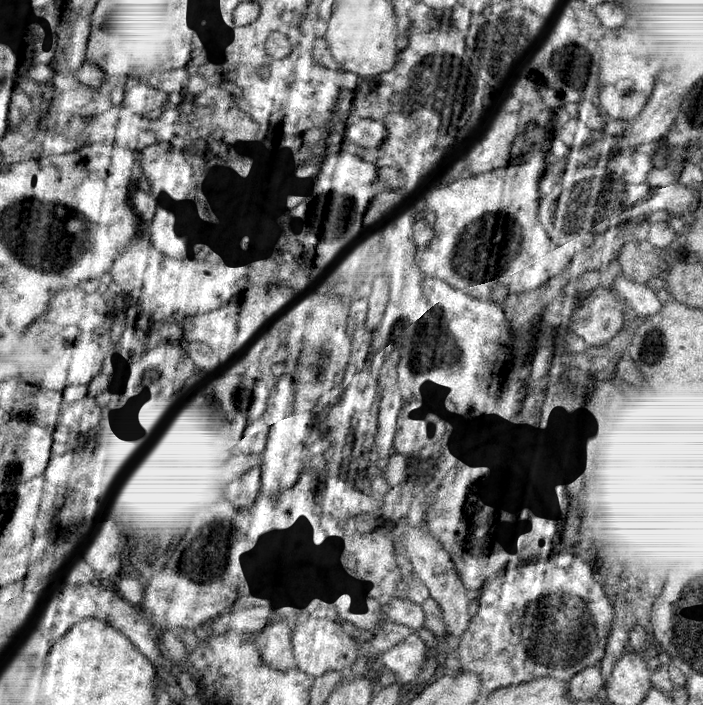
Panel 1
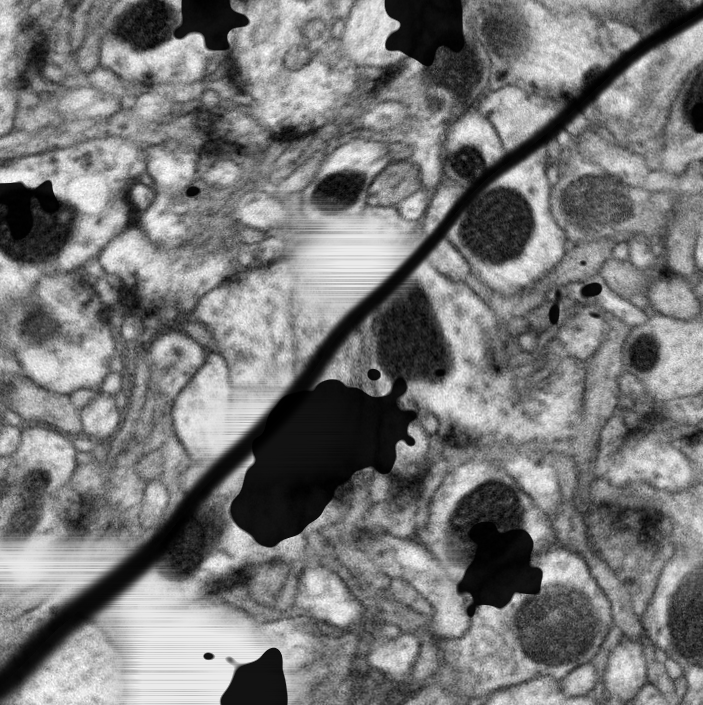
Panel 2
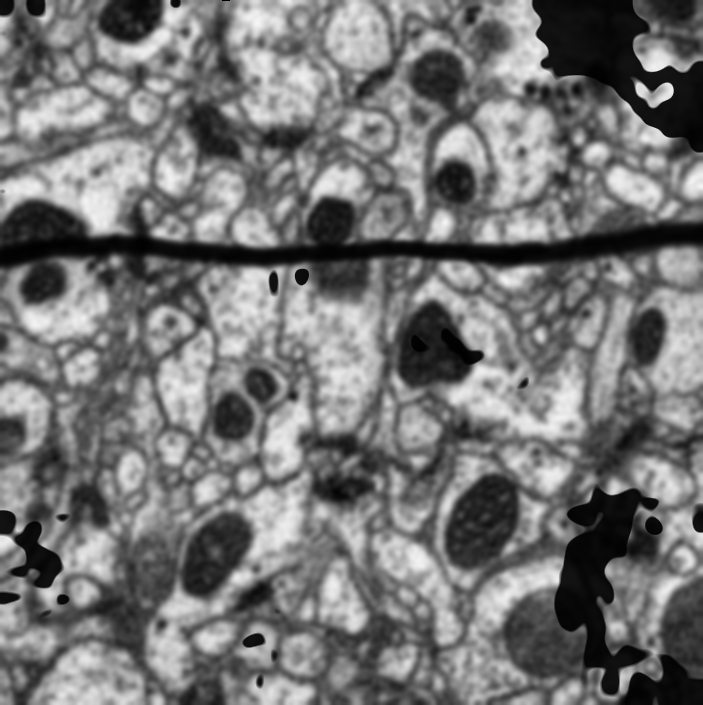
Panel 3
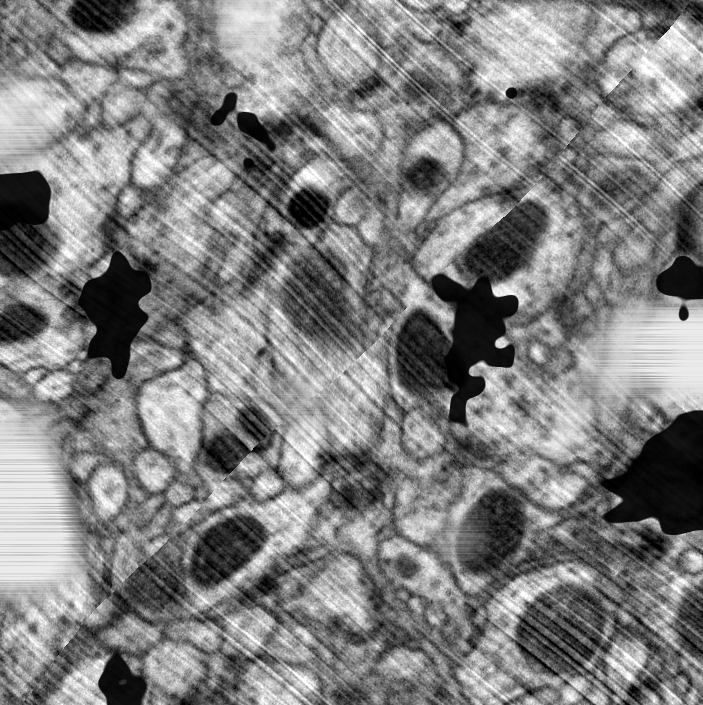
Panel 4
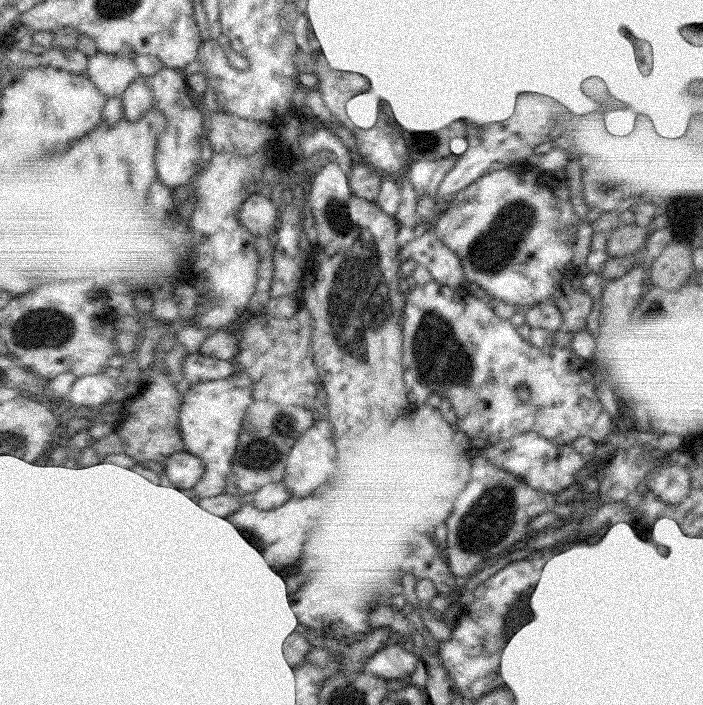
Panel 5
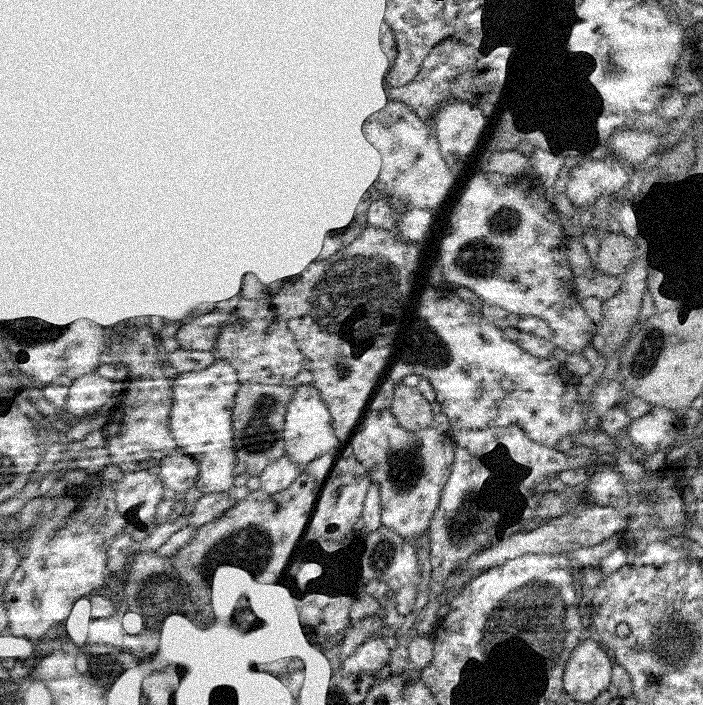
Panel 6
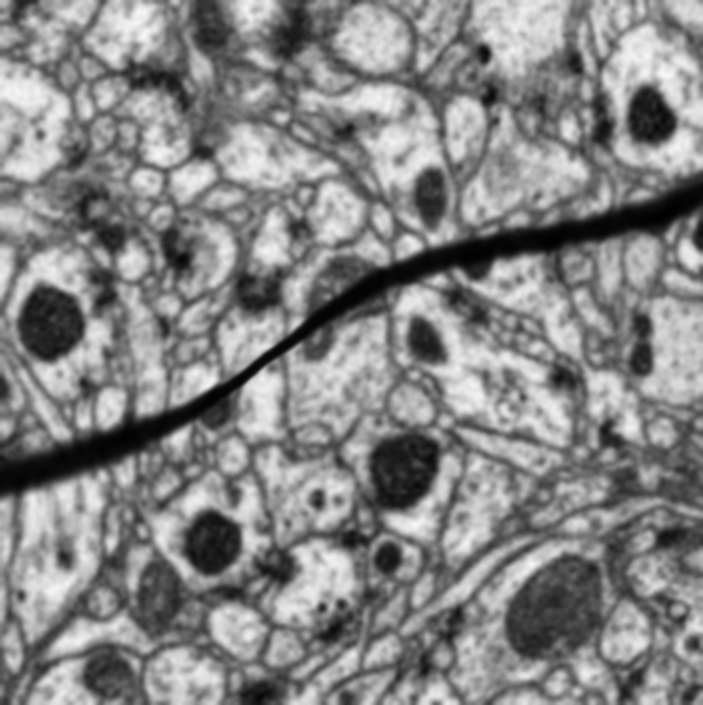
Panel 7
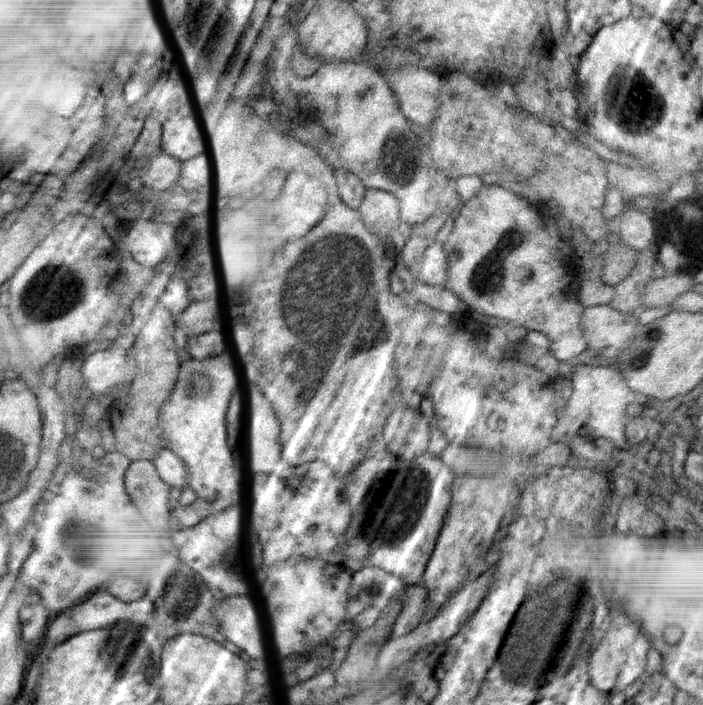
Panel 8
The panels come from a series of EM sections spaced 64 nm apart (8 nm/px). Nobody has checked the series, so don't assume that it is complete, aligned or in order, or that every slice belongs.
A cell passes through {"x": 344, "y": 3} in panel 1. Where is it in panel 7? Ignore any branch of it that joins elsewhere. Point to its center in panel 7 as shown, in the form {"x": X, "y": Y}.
{"x": 377, "y": 43}

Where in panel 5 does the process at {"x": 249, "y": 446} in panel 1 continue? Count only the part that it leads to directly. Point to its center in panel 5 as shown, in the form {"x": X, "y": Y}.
{"x": 271, "y": 431}

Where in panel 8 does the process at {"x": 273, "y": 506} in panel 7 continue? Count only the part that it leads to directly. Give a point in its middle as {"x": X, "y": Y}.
{"x": 302, "y": 522}

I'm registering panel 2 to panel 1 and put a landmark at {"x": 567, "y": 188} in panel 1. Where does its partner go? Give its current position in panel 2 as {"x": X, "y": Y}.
{"x": 572, "y": 181}

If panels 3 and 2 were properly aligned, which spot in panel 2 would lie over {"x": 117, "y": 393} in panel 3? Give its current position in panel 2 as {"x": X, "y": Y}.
{"x": 138, "y": 437}

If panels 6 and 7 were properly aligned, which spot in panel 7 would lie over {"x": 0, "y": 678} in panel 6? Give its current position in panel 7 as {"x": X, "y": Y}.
{"x": 6, "y": 687}

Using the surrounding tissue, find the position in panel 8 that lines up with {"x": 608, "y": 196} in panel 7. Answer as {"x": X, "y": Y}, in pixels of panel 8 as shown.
{"x": 601, "y": 172}

